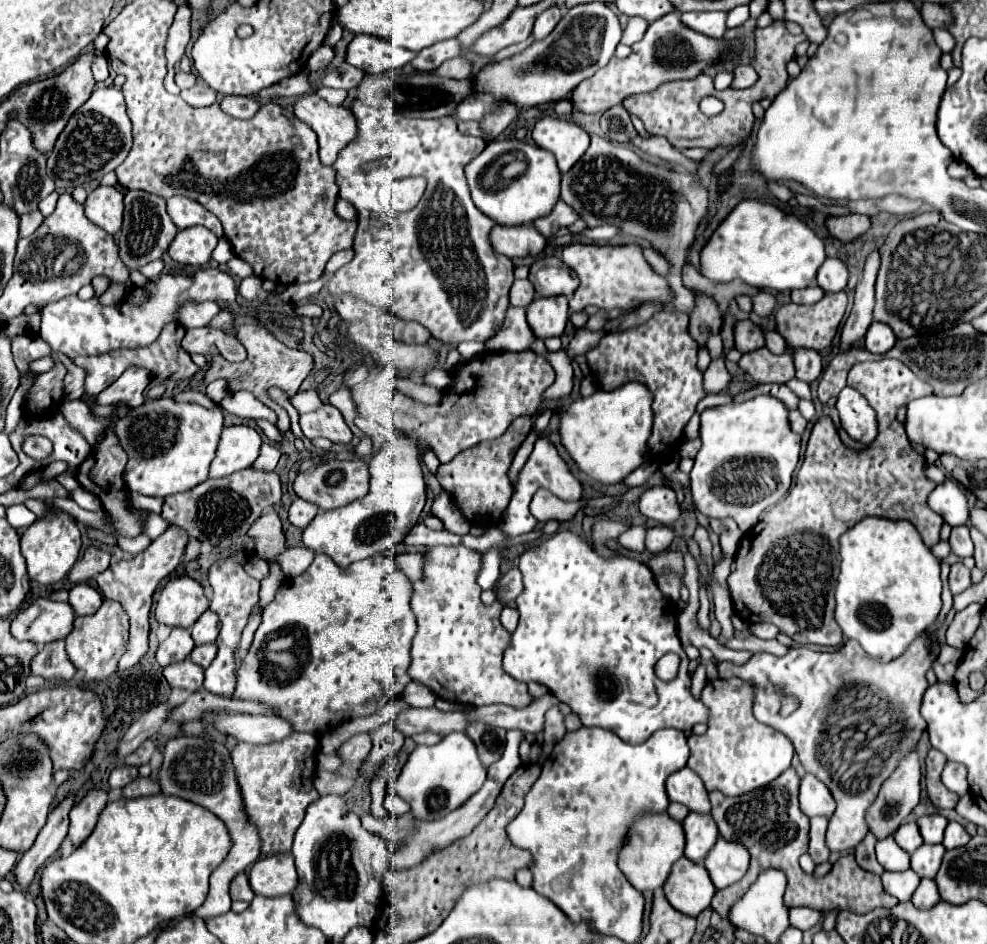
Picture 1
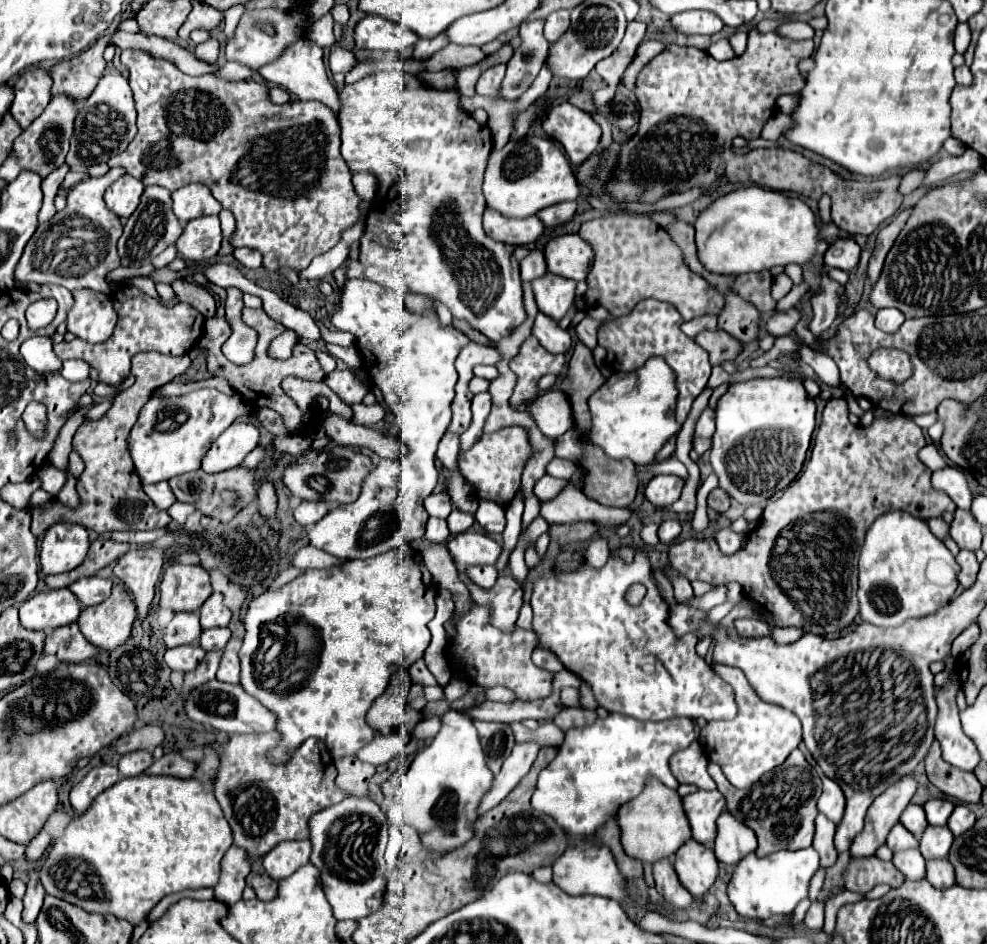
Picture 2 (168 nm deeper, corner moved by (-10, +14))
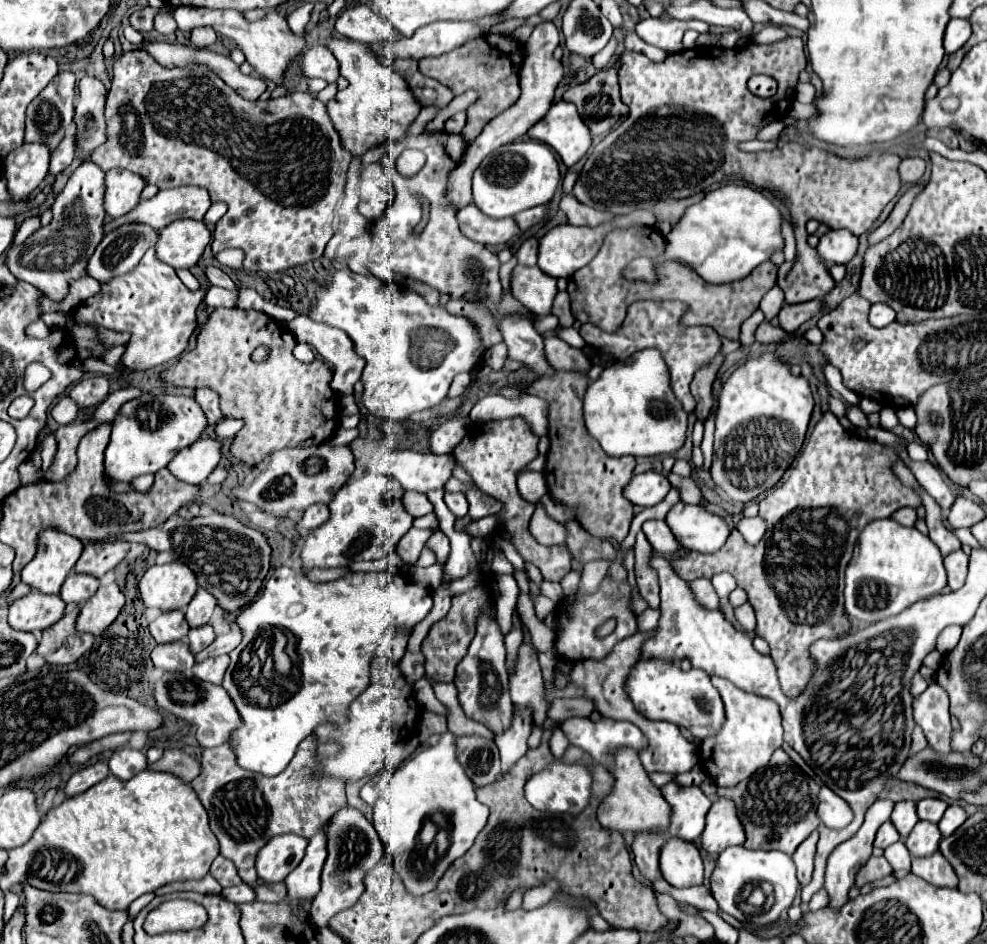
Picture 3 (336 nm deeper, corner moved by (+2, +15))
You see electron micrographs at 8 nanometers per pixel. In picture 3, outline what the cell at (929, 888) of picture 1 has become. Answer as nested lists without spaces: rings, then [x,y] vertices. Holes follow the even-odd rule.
[[[935,851],[931,857],[913,859],[913,873],[925,879],[927,883],[933,883],[935,887],[957,889],[959,883],[953,867],[949,865],[949,861],[945,861],[945,857],[939,851]]]

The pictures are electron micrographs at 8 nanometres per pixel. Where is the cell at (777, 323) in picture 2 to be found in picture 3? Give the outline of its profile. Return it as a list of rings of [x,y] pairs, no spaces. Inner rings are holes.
[[[815,299],[815,301],[809,301],[809,303],[797,303],[797,305],[783,305],[783,309],[779,311],[779,317],[777,317],[779,327],[793,333],[805,321],[819,315],[821,311],[823,311],[823,301],[821,299]]]

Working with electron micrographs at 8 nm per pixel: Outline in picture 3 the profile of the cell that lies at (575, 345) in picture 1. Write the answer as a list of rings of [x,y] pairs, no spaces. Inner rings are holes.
[[[555,371],[551,377],[543,377],[525,387],[527,395],[537,395],[549,403],[549,439],[551,447],[547,453],[547,463],[543,477],[547,481],[547,491],[553,499],[567,507],[577,509],[579,525],[599,539],[609,539],[621,543],[633,521],[633,505],[623,497],[623,487],[633,477],[635,459],[631,455],[611,457],[601,445],[587,433],[583,423],[583,395],[589,381],[581,373]]]

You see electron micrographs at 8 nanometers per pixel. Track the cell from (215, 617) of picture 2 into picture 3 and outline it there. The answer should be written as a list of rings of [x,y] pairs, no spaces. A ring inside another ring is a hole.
[[[199,589],[185,611],[189,627],[201,627],[201,625],[209,623],[209,617],[211,617],[215,605],[217,605],[217,601],[213,601],[213,597],[205,589]]]

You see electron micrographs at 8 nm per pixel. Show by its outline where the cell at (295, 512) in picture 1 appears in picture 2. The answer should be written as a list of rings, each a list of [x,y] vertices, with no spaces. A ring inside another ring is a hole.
[[[305,500],[305,502],[301,502],[301,504],[295,508],[293,516],[295,516],[295,520],[297,520],[299,524],[311,526],[311,524],[319,522],[319,520],[327,514],[327,510],[329,510],[329,506],[327,506],[325,502],[319,502],[319,500]]]

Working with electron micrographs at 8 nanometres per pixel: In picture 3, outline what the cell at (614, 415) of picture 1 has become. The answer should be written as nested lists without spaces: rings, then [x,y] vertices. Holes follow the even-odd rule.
[[[643,349],[633,353],[625,361],[617,361],[611,367],[605,367],[601,377],[589,383],[589,389],[585,393],[585,425],[589,433],[599,441],[603,451],[613,457],[655,457],[679,451],[685,443],[687,413],[671,389],[669,371],[661,353],[657,353],[657,349]]]

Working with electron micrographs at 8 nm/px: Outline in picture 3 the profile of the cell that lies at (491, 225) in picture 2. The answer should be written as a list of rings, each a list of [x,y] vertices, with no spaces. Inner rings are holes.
[[[473,203],[457,213],[457,221],[461,233],[481,245],[505,245],[507,241],[519,235],[517,223],[511,217],[491,219],[483,215]]]

